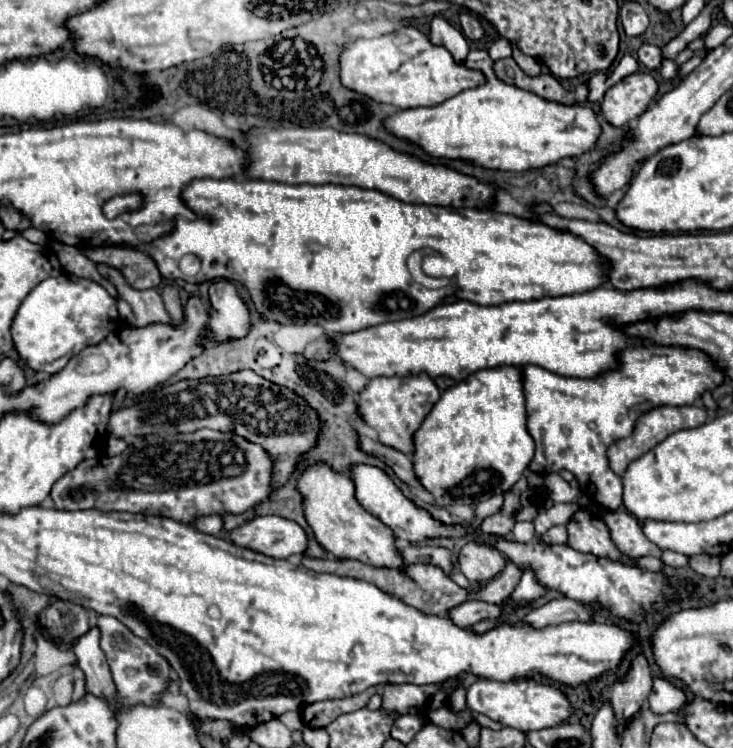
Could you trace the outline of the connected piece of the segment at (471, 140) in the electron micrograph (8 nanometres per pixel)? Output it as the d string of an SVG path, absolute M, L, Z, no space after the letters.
M471 50L465 66L483 72L487 82L431 108L399 110L383 120L385 130L417 144L431 158L465 160L481 168L511 172L541 168L567 156L579 156L593 148L599 138L601 128L591 108L579 104L563 108L563 104L551 104L531 92L503 84L493 74L493 60L485 50Z

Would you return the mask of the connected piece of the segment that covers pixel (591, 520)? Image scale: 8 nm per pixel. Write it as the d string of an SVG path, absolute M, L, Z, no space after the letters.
M577 510L567 524L569 528L569 544L573 550L581 554L593 554L595 558L621 560L621 552L611 540L609 528L589 510Z

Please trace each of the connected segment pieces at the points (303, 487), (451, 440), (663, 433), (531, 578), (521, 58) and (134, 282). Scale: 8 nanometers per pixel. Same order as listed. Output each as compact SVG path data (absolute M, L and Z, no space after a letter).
M315 462L299 474L297 492L303 496L307 524L313 528L317 542L327 552L339 558L353 558L375 566L399 568L403 564L401 556L397 554L391 530L361 508L355 498L355 484L347 474L335 472L327 462Z
M501 366L479 370L463 382L447 388L413 434L413 472L421 486L433 496L435 506L445 508L465 504L473 508L481 500L507 492L523 476L535 450L525 420L525 398L519 368Z
M659 406L659 408L653 408L645 414L641 414L635 422L635 428L631 432L631 436L627 438L621 438L621 440L615 440L609 450L607 450L607 458L609 458L609 468L621 476L627 468L627 464L635 458L639 458L641 454L645 454L647 450L651 450L655 444L659 444L661 440L665 440L669 434L677 432L677 430L683 430L683 428L697 428L701 426L703 422L707 420L707 412L705 408L697 408L697 406Z
M525 570L519 586L511 594L511 600L517 602L517 604L527 604L531 600L537 600L537 598L545 596L545 592L547 592L547 588L537 580L535 572L533 570Z
M513 48L513 60L517 62L517 66L527 74L527 76L537 76L541 72L541 64L539 60L531 58L531 56L525 56L519 48Z
M107 246L107 248L87 248L83 254L93 260L95 264L107 264L117 268L127 284L135 290L149 290L149 288L159 288L161 286L161 274L151 258L147 258L145 264L145 254L139 250L131 250L125 246Z

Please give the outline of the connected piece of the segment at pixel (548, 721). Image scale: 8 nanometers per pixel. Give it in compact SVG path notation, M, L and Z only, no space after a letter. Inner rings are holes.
M477 680L467 688L467 708L477 714L485 714L491 720L501 722L503 726L517 728L521 732L543 730L565 722L571 716L571 706L565 694L549 684L539 680L523 680L523 682L493 682L493 680Z

